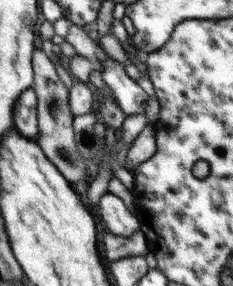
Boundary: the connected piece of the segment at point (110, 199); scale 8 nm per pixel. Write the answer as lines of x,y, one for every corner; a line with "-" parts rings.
108,192
98,201
100,216
104,219
107,231
118,236
128,237
139,231
137,217
131,214
118,196

